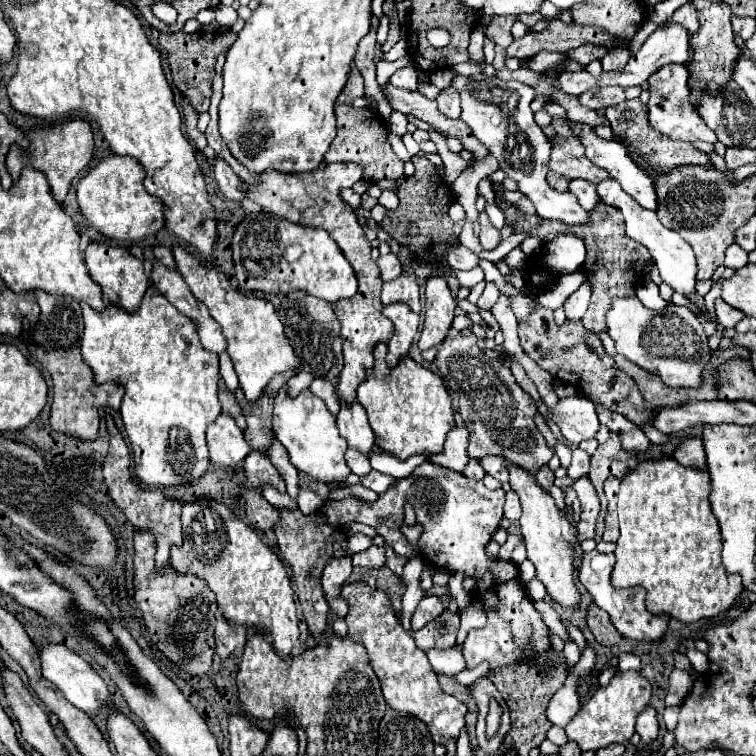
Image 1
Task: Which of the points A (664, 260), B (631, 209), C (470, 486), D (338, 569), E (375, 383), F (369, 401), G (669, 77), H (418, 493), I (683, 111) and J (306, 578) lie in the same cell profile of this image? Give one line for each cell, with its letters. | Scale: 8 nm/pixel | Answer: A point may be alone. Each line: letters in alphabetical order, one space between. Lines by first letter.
A B
C H
D
E F
G I
J

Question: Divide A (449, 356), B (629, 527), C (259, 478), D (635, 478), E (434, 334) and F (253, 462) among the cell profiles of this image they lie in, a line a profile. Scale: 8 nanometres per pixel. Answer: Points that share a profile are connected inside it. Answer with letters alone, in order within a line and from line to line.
A
B D
C F
E

